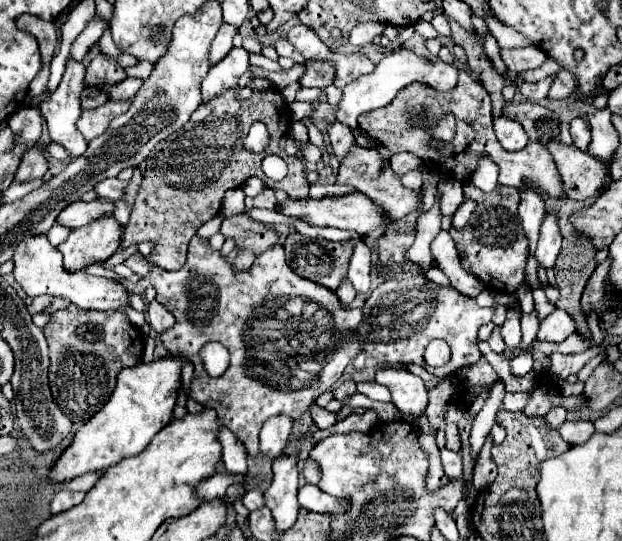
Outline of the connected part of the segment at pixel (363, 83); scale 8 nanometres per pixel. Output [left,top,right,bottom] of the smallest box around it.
[335,44,459,128]

